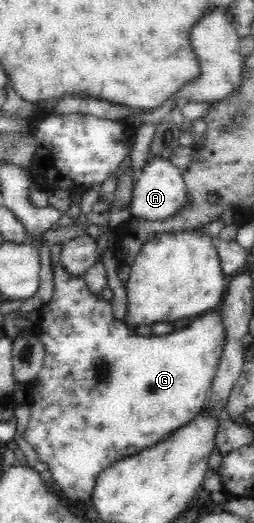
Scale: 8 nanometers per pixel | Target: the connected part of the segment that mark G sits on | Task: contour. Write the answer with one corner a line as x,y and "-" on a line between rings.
60,261
53,265
54,290
50,302
40,307
40,320
35,325
38,335
44,342
44,363
40,367
40,373
27,384
30,408
30,417
25,433
22,435
30,445
32,445
38,461
46,463
48,470
52,473
52,479
58,484
58,487
73,500
88,499
95,487
96,478
103,472
106,467
115,464
116,461
124,459
131,455
136,455
140,451
152,445
160,443
169,437
176,429
188,425
204,407
206,397
208,397
208,389
212,387
220,356
222,355
222,346
225,340
225,329
222,325
221,313
217,309
212,309
196,319
190,319
191,323
184,329
174,330
162,336
155,334
149,336
140,336
130,329
124,320
114,318
112,314
112,306
110,301
106,301
100,293
92,293
88,290
83,276
72,276
70,272
66,272
66,268
62,266

